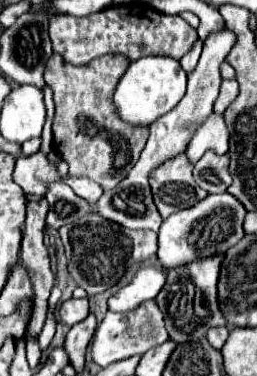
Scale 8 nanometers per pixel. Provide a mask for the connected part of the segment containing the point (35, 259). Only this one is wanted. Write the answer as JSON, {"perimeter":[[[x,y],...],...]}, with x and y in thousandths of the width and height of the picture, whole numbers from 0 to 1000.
{"perimeter":[[[179,527],[160,535],[105,537],[101,545],[101,582],[93,598],[93,625],[86,625],[86,652],[78,652],[78,689],[86,699],[117,715],[117,731],[125,731],[125,753],[140,753],[140,790],[132,790],[132,816],[125,816],[125,843],[117,843],[117,859],[109,859],[109,875],[101,875],[101,891],[93,891],[93,907],[109,902],[109,891],[156,891],[163,870],[171,870],[171,854],[179,854],[179,838],[187,827],[187,795],[210,753],[218,753],[218,737],[202,726],[195,710],[195,684],[187,665],[171,657],[171,606],[179,601],[179,572],[195,551]]]}

